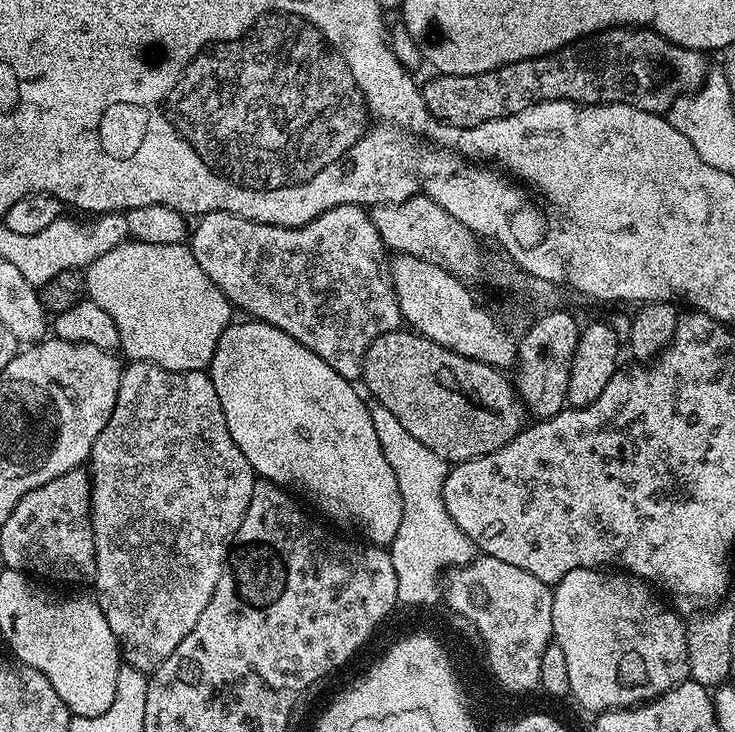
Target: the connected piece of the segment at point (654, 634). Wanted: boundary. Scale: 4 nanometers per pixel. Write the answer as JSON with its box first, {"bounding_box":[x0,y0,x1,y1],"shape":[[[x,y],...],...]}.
{"bounding_box":[552,568,689,714],"shape":[[[579,568],[570,570],[566,578],[554,585],[552,597],[552,635],[554,642],[562,646],[562,654],[566,654],[570,696],[591,714],[646,704],[689,679],[685,621],[679,611],[671,607],[668,609],[659,600],[661,597],[654,591],[653,585],[619,570]]]}

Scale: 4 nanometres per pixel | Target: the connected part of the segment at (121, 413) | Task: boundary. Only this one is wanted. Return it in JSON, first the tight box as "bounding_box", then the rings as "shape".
{"bounding_box":[91,360,258,674],"shape":[[[145,360],[131,361],[121,371],[114,414],[110,414],[110,422],[102,426],[102,434],[98,434],[94,442],[91,464],[92,529],[96,550],[94,596],[102,614],[106,614],[106,622],[110,622],[110,630],[114,630],[114,638],[120,643],[127,667],[151,674],[158,666],[162,666],[162,662],[166,662],[166,658],[170,658],[170,654],[174,654],[174,650],[178,650],[178,642],[182,642],[182,638],[186,638],[186,634],[194,630],[198,618],[202,618],[202,610],[206,610],[206,602],[214,598],[214,588],[218,586],[218,578],[222,578],[224,566],[228,562],[228,549],[232,547],[232,540],[238,534],[238,526],[242,526],[242,518],[246,518],[246,508],[250,506],[250,498],[254,494],[258,477],[252,471],[246,454],[242,454],[234,438],[230,438],[230,426],[226,426],[226,414],[222,414],[222,402],[218,402],[218,390],[214,390],[211,375],[207,371],[166,370]]]}

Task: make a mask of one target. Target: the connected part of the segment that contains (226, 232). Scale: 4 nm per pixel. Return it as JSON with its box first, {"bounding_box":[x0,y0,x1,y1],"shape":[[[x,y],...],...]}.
{"bounding_box":[190,204,401,381],"shape":[[[359,204],[336,206],[334,210],[323,212],[318,218],[306,222],[306,226],[298,226],[297,228],[254,222],[250,218],[242,218],[238,214],[230,214],[229,212],[208,212],[195,221],[190,232],[190,247],[194,258],[198,258],[198,266],[202,266],[202,270],[206,270],[206,278],[210,278],[210,282],[214,282],[214,286],[218,286],[222,290],[222,294],[226,294],[228,301],[239,311],[241,308],[244,314],[247,314],[251,319],[261,320],[263,324],[269,324],[286,334],[290,334],[290,338],[302,342],[302,346],[306,346],[314,354],[318,354],[318,358],[325,360],[330,367],[338,370],[338,374],[342,374],[342,378],[347,380],[359,381],[364,375],[366,352],[370,350],[373,342],[382,338],[382,334],[397,331],[401,327],[399,298],[396,297],[396,292],[392,289],[389,273],[385,269],[384,272],[380,269],[380,255],[385,255],[386,252],[384,242],[374,226],[371,215]]]}

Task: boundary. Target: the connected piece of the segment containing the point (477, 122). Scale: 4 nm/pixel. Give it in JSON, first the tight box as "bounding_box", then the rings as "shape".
{"bounding_box":[422,28,710,128],"shape":[[[608,28],[605,32],[585,36],[582,42],[560,48],[550,56],[514,62],[498,70],[486,70],[482,74],[433,75],[433,80],[423,85],[422,91],[430,114],[442,122],[463,128],[482,126],[482,122],[513,116],[530,106],[551,100],[569,100],[572,104],[625,104],[664,114],[678,97],[689,95],[704,85],[710,71],[708,60],[705,53],[678,46],[648,28]]]}

